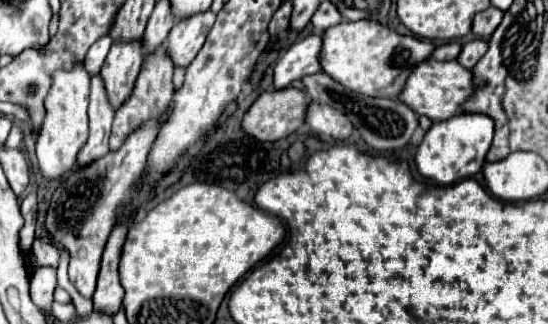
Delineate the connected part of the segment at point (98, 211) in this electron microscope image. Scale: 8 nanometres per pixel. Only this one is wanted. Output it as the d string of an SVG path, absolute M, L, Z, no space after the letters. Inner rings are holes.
M149 120L145 126L137 128L117 152L109 152L103 160L97 160L87 168L75 166L71 176L67 176L67 180L63 180L53 192L45 224L53 240L61 242L61 246L69 250L69 280L83 298L93 298L99 260L115 224L115 208L131 196L131 184L135 184L135 180L139 180L139 172L143 172L143 164L147 162L147 152L151 148L151 140L155 140L159 124L163 124L163 120Z

